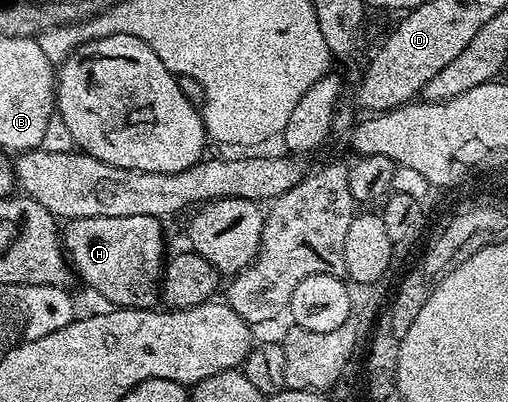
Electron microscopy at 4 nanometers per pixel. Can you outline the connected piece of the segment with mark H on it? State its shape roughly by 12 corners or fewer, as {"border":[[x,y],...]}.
{"border":[[159,217],[64,228],[77,279],[111,305],[148,308],[167,255]]}

